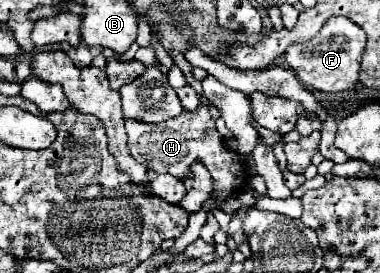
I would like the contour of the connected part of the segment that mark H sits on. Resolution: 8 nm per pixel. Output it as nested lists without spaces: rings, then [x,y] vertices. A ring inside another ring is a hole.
[[[197,106],[193,112],[181,112],[177,118],[159,124],[147,124],[133,118],[125,118],[125,132],[129,138],[129,154],[155,172],[169,172],[177,178],[185,178],[189,174],[191,162],[203,162],[215,180],[215,196],[231,194],[241,190],[247,180],[247,168],[241,156],[229,150],[223,144],[221,134],[215,128],[215,120],[211,120],[207,106]]]

